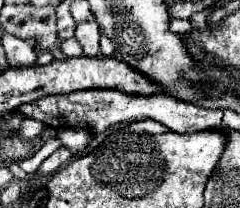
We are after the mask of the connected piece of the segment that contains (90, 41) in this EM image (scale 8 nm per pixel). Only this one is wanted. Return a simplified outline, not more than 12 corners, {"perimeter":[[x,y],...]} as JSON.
{"perimeter":[[77,24],[75,38],[85,56],[99,56],[99,26]]}

